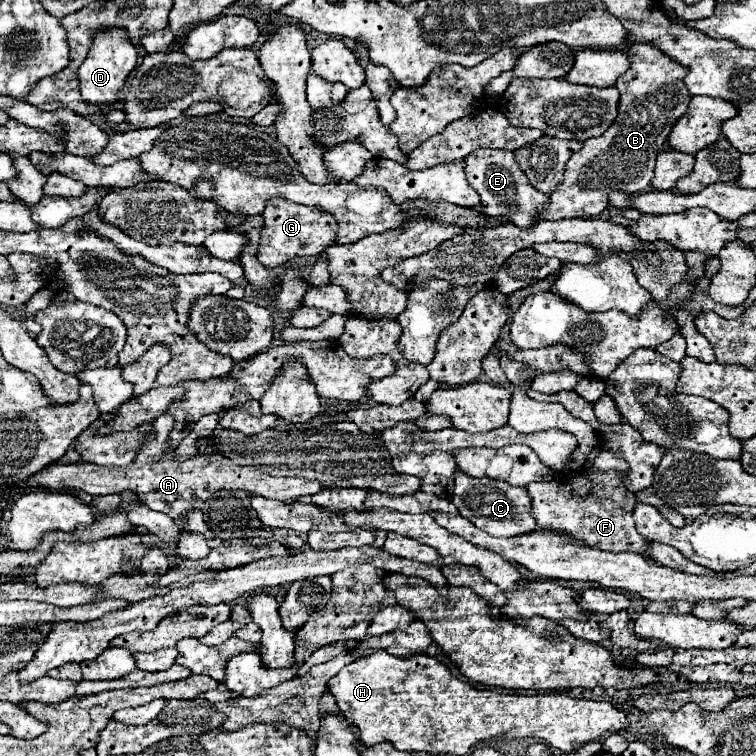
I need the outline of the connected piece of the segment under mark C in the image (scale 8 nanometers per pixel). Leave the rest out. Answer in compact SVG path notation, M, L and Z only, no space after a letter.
M456 470L454 506L464 518L468 518L474 526L488 532L490 536L520 536L524 532L536 530L536 518L532 516L532 498L528 496L526 488L512 486L504 480L470 478Z

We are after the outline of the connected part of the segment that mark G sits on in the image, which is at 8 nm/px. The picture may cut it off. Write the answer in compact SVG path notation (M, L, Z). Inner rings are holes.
M268 200L262 216L266 224L262 228L262 240L258 244L258 260L266 268L278 268L298 256L320 256L324 248L334 244L336 220L330 212L324 212L320 208L308 208L288 200Z

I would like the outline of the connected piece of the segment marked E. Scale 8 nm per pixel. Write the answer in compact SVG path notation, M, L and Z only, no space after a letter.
M478 148L472 154L468 154L464 162L466 162L466 172L468 172L468 182L480 194L486 214L508 216L512 224L518 228L530 228L534 224L536 212L548 202L548 196L528 184L528 178L524 176L524 172L520 172L520 166L516 164L514 152Z

